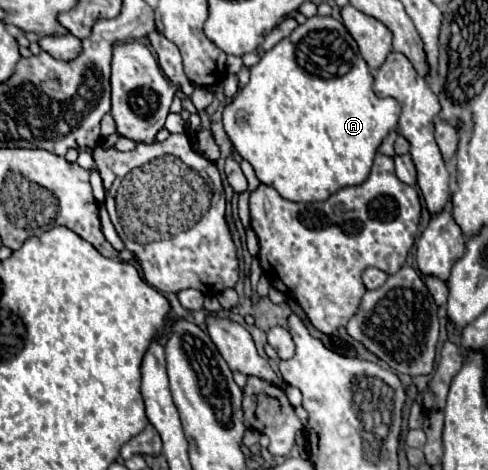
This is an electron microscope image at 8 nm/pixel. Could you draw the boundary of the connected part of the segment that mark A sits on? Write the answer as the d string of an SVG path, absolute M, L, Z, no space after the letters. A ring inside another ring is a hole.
M312 16L312 18L306 20L306 24L302 24L302 26L298 26L294 30L292 40L290 38L280 40L250 70L250 82L248 82L248 86L238 96L234 96L232 104L228 104L224 108L224 128L226 128L226 134L232 140L234 148L238 150L238 154L252 164L252 168L254 168L254 172L256 172L256 176L258 176L260 182L276 188L282 198L292 200L292 202L322 202L328 196L332 196L334 192L338 192L338 190L342 190L346 186L358 186L358 184L362 184L368 178L370 168L372 168L372 160L374 160L374 156L376 156L382 140L398 124L400 104L394 98L380 98L380 96L376 96L374 90L372 90L372 84L374 84L374 78L370 74L370 68L364 62L364 58L360 56L358 44L350 36L350 32L346 30L346 26L340 20L332 18L332 16L328 16L328 18L324 18L324 16Z

